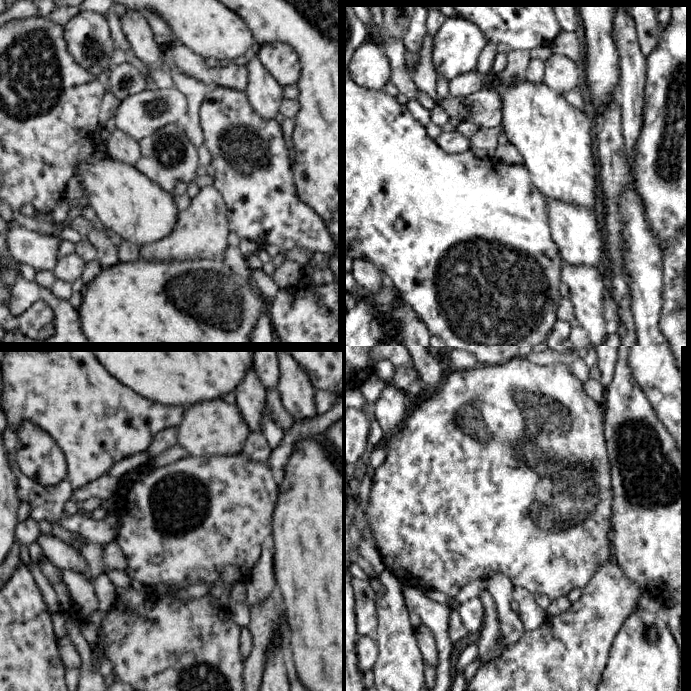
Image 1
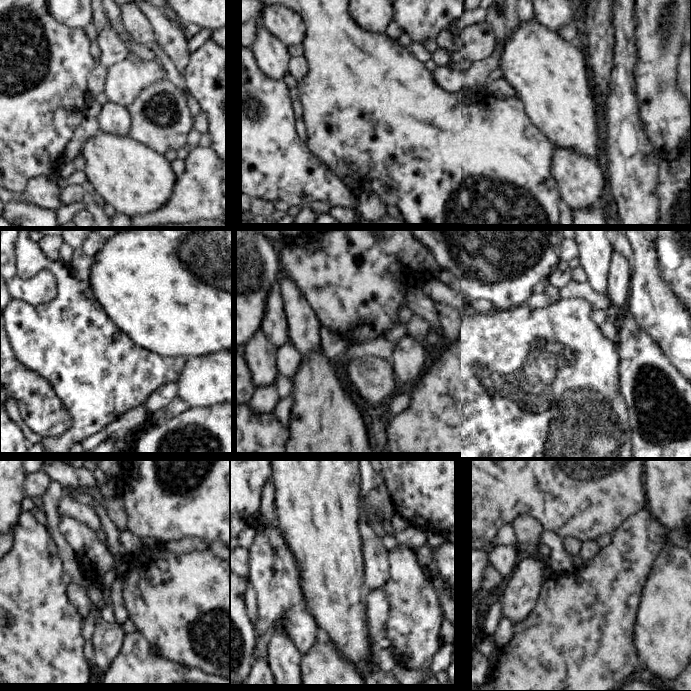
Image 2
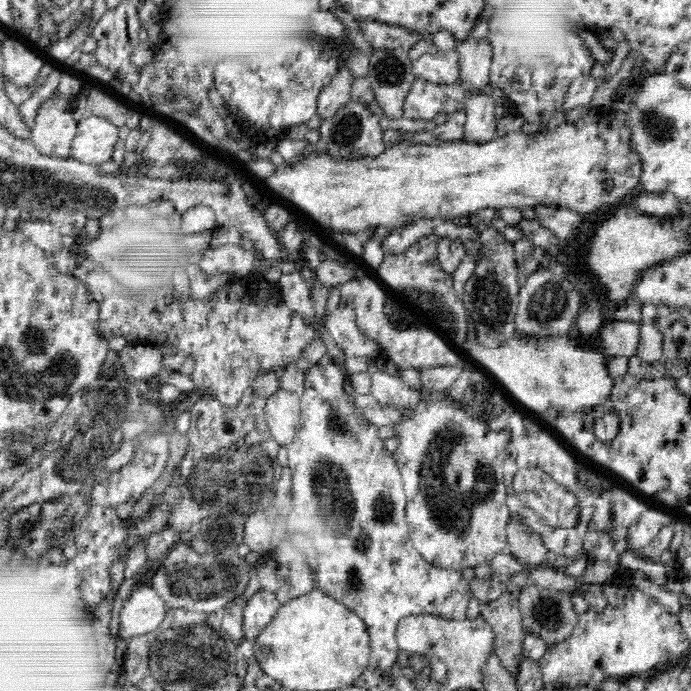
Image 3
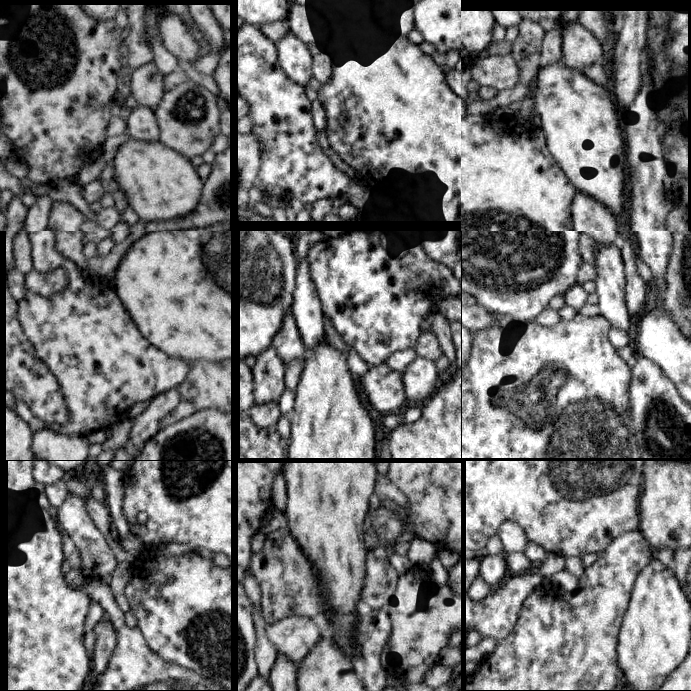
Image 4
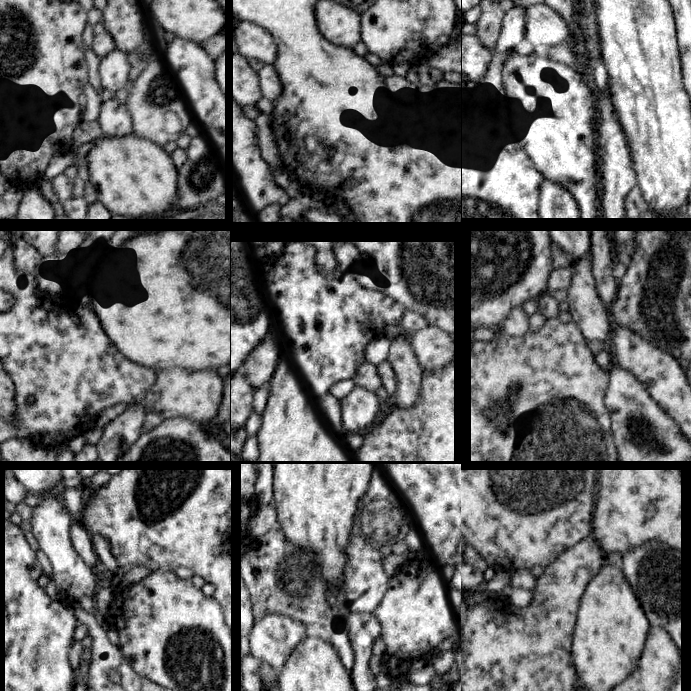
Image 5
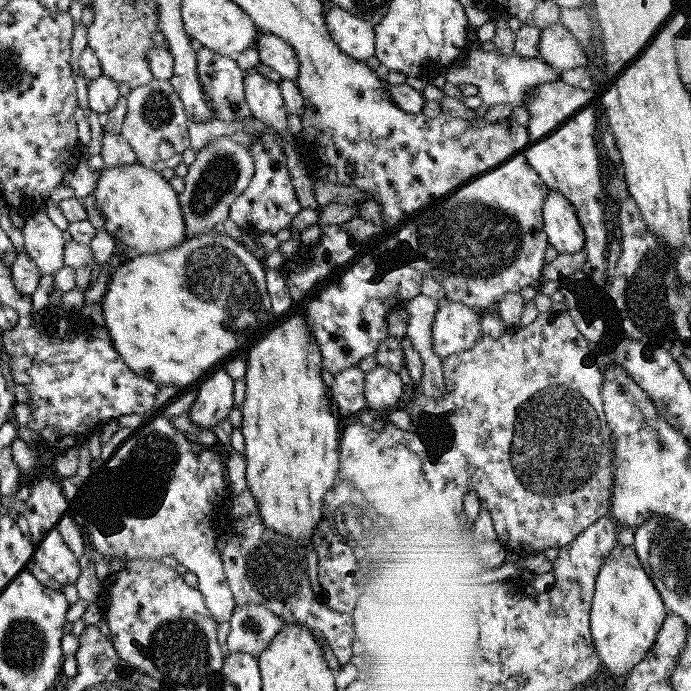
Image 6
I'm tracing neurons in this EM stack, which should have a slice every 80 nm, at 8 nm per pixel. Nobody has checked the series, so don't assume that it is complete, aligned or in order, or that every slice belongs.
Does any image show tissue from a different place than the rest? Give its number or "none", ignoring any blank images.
3

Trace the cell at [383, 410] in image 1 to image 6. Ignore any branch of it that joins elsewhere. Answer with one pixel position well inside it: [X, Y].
[381, 387]

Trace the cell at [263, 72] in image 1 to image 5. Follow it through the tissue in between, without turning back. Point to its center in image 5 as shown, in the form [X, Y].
[241, 80]

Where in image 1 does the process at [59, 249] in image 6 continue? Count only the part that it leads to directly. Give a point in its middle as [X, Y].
[23, 246]

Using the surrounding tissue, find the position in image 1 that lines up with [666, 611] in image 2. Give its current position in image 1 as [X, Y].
[631, 670]

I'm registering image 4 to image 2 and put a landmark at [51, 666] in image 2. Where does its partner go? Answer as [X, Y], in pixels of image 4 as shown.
[48, 658]

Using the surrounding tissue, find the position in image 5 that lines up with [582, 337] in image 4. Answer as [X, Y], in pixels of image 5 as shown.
[551, 342]

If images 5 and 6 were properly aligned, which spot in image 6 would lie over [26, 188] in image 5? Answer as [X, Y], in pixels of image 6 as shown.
[31, 210]

